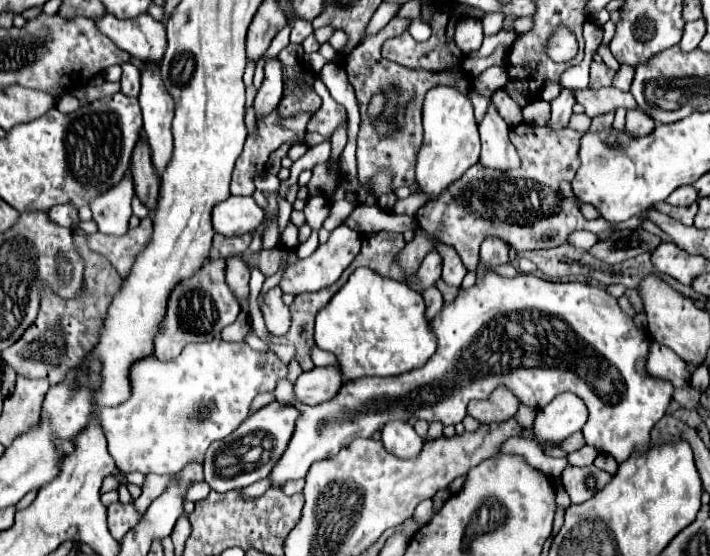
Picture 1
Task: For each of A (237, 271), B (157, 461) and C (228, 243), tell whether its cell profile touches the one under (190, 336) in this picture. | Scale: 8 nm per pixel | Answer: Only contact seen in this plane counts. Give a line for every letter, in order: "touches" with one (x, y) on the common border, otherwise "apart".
A: touches (228, 285)
B: touches (183, 348)
C: touches (220, 256)

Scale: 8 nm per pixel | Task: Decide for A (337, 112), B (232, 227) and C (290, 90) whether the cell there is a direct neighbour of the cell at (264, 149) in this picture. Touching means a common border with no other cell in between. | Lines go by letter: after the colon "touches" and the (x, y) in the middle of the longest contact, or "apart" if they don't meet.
A: touches (307, 123)
B: touches (241, 195)
C: touches (291, 115)

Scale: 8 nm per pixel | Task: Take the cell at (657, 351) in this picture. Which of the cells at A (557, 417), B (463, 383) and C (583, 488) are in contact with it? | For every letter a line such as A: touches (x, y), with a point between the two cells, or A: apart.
A: apart
B: touches (662, 378)
C: apart

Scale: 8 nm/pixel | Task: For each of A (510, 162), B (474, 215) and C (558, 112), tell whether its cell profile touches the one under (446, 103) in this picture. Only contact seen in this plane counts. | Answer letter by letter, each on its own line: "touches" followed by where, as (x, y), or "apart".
A: touches (479, 141)
B: touches (453, 182)
C: apart

